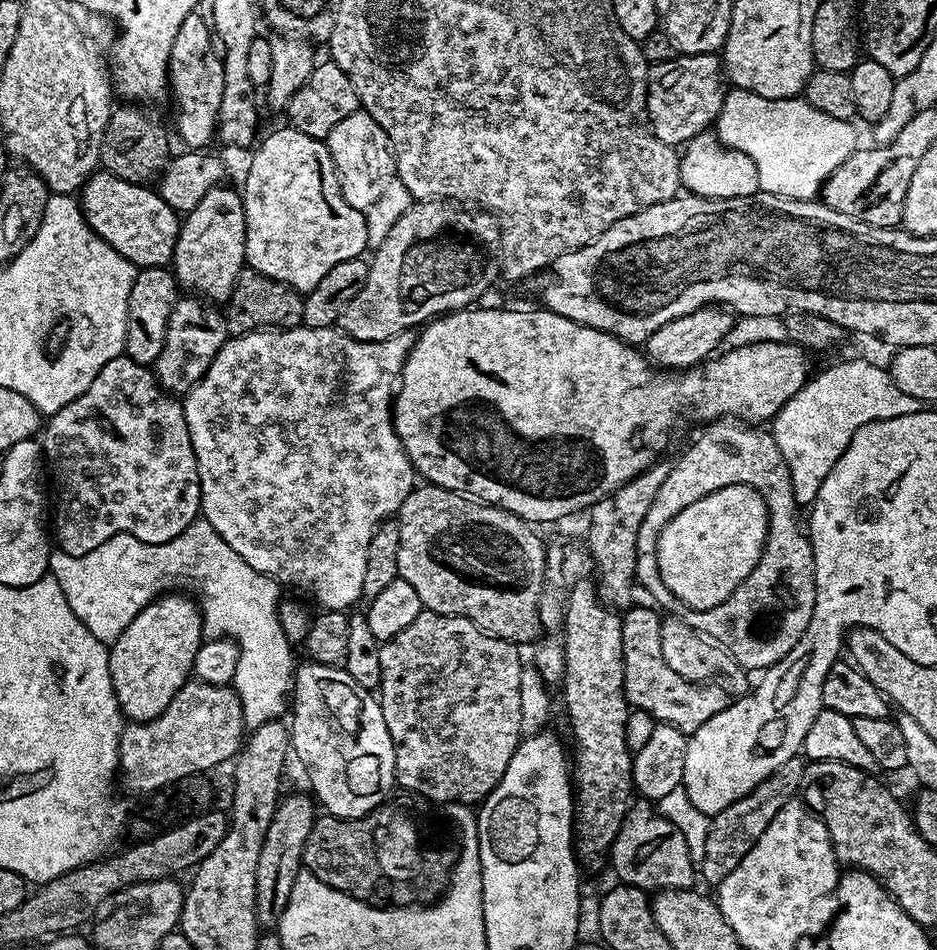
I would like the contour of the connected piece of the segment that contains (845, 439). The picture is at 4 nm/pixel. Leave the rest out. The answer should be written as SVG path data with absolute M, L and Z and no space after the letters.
M844 360L817 376L815 373L770 421L774 442L778 442L778 450L782 450L790 470L796 504L811 505L826 474L830 474L859 428L871 420L902 418L902 414L914 414L921 408L918 398L902 394L891 375L868 360Z

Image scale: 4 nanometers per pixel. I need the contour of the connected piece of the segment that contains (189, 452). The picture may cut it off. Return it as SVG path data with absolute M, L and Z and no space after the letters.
M123 354L115 356L110 362L106 362L106 366L102 366L102 370L98 370L98 374L94 378L94 382L90 382L88 389L78 398L74 398L74 402L70 402L66 406L62 406L62 410L58 410L55 414L47 417L46 423L42 428L42 447L44 450L44 459L46 461L47 471L52 471L52 484L56 487L57 500L54 500L54 540L58 548L70 555L84 555L90 553L95 547L101 546L111 536L118 534L132 535L134 538L141 539L146 543L166 543L171 539L178 538L184 532L189 531L195 525L200 516L200 483L198 482L198 462L194 458L194 446L190 442L190 430L186 426L186 418L184 417L184 405L177 397L167 393L161 388L158 381L156 381L156 373L151 367L134 362L128 356Z

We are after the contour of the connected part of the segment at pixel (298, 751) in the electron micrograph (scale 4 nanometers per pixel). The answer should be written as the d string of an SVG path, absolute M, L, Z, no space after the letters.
M304 662L294 672L294 683L290 693L290 748L308 771L312 783L310 792L319 807L327 815L343 820L357 820L378 807L376 800L376 752L387 753L392 739L386 730L386 718L382 718L380 701L369 689L364 688L343 667L330 664Z

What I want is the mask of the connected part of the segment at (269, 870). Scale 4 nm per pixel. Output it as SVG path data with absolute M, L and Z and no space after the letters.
M307 791L292 792L277 803L274 818L266 830L262 850L258 854L256 871L256 922L261 929L272 930L279 925L286 902L290 900L290 890L302 871L306 838L310 838L312 821L317 819L318 808Z

